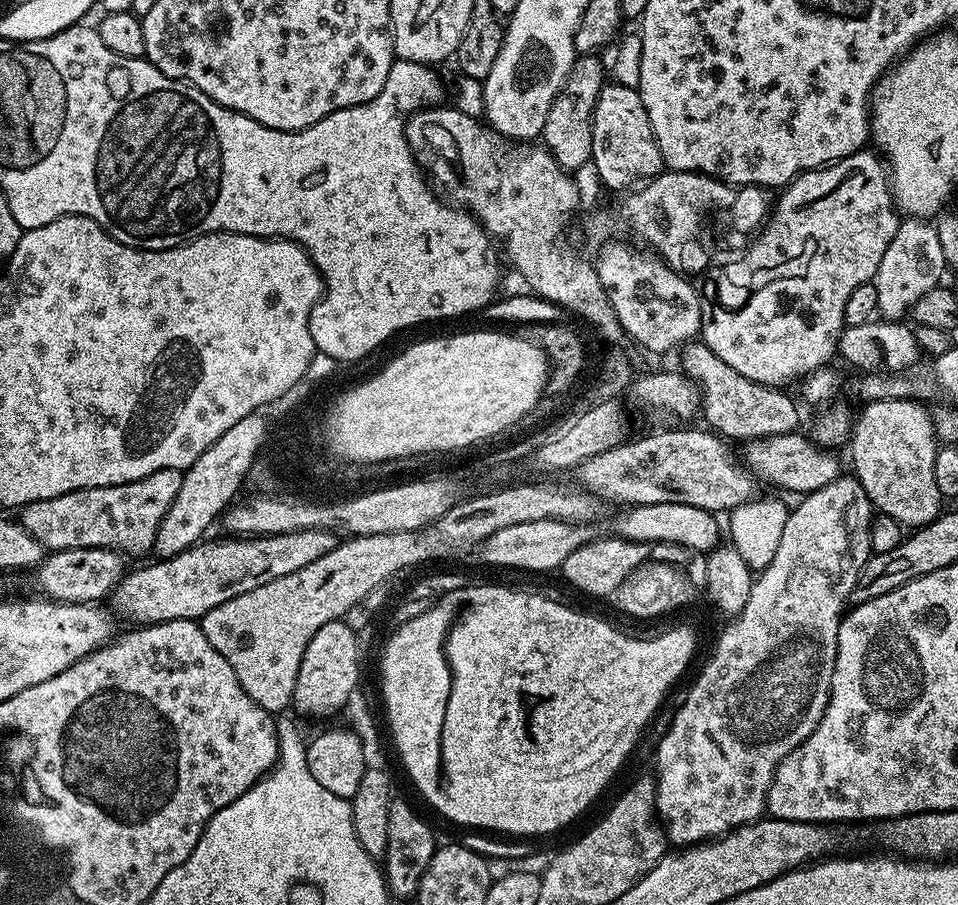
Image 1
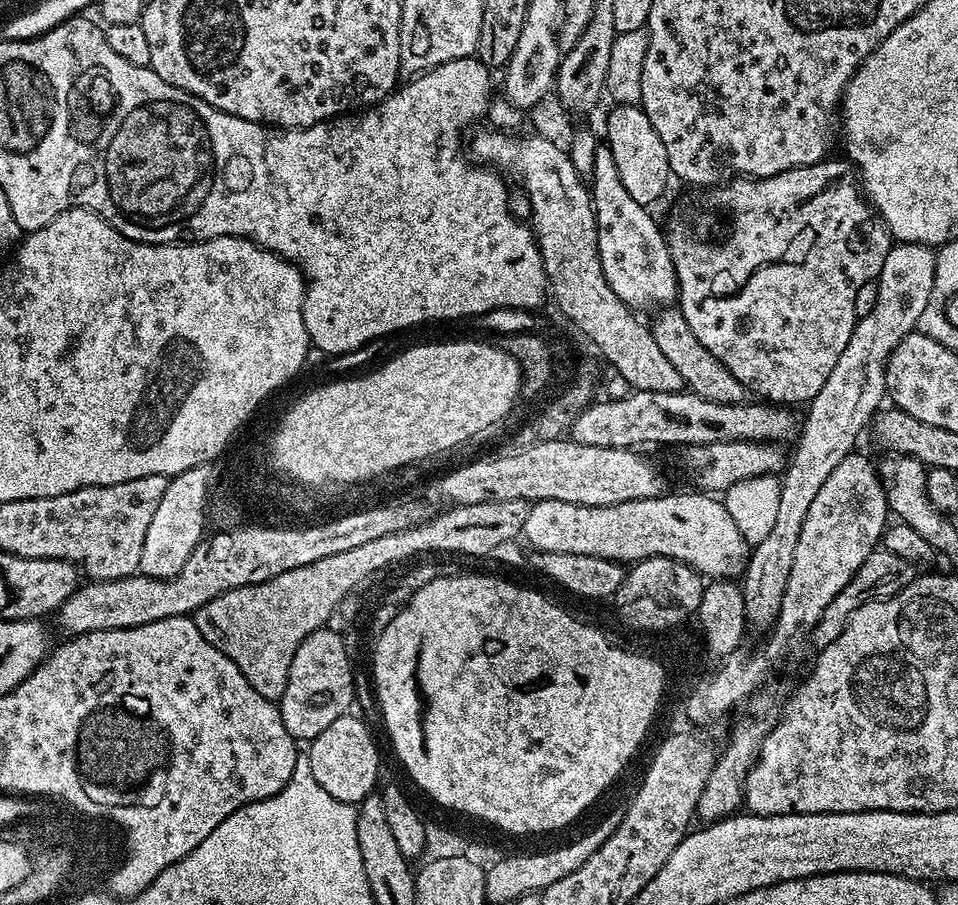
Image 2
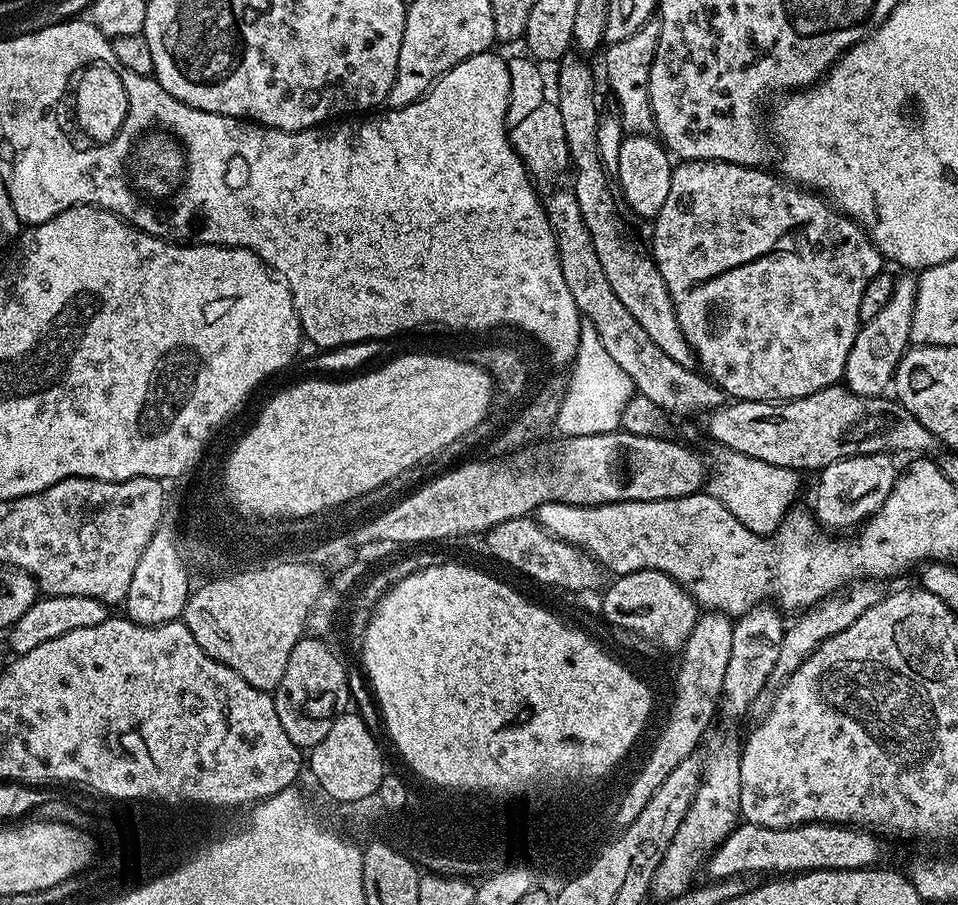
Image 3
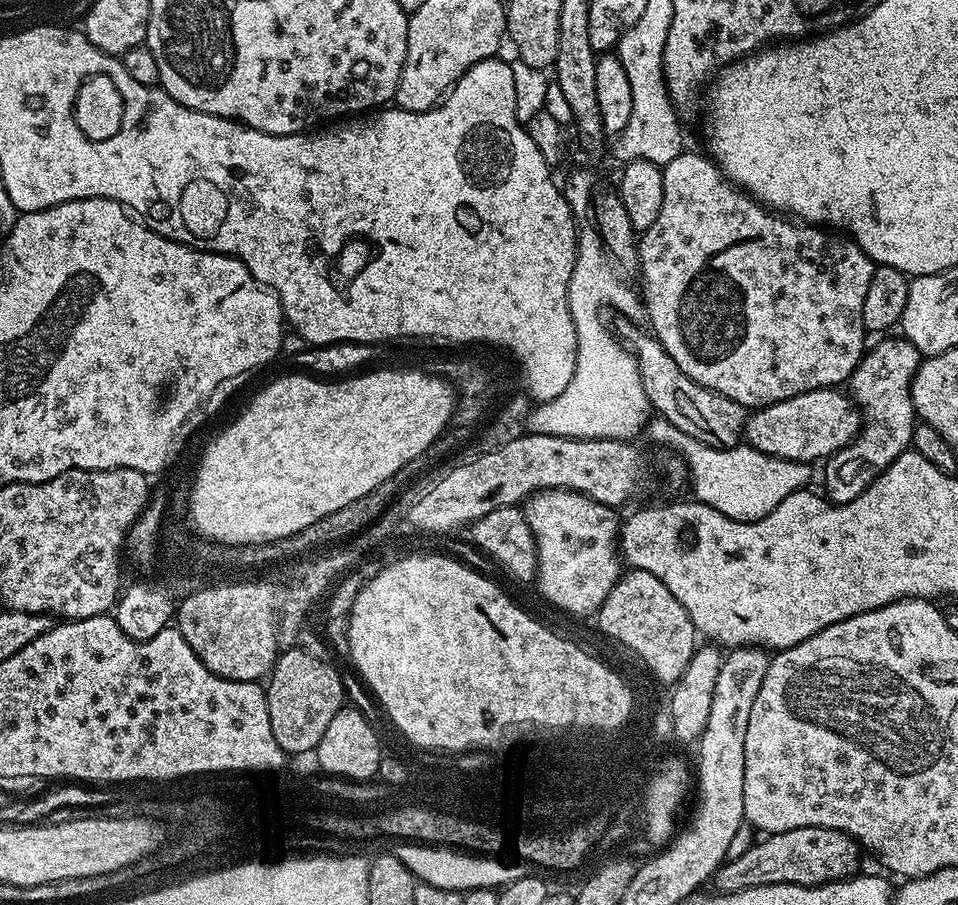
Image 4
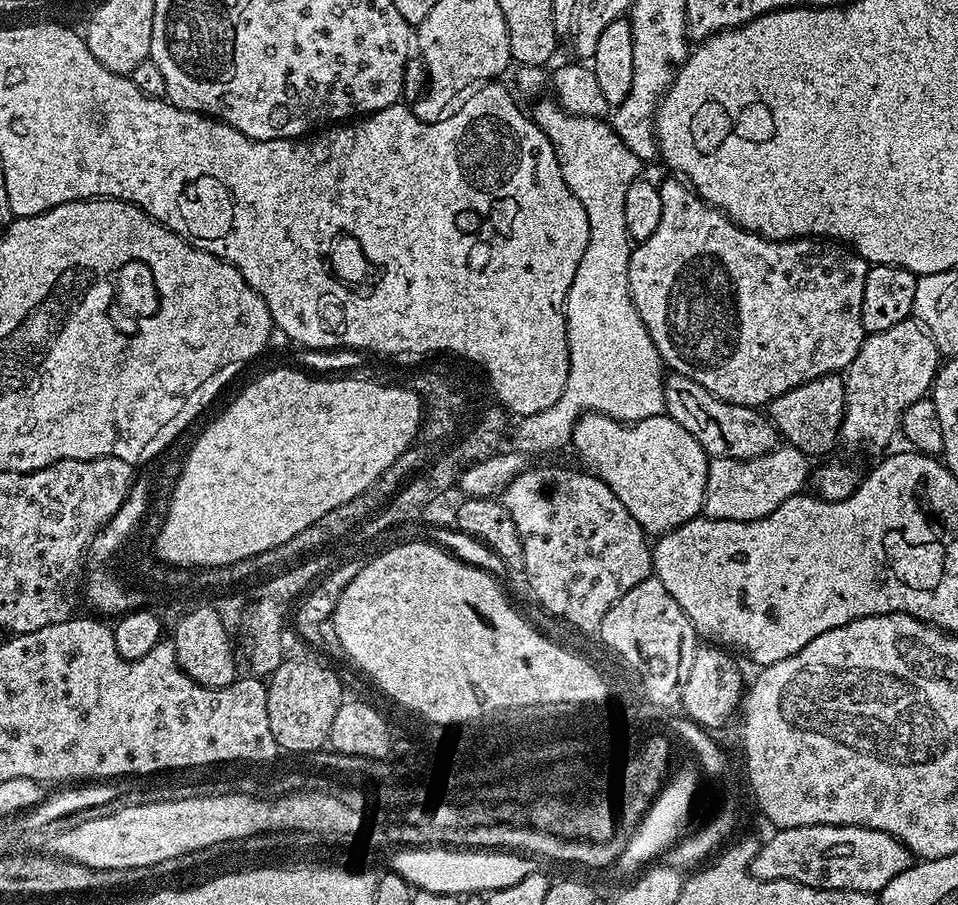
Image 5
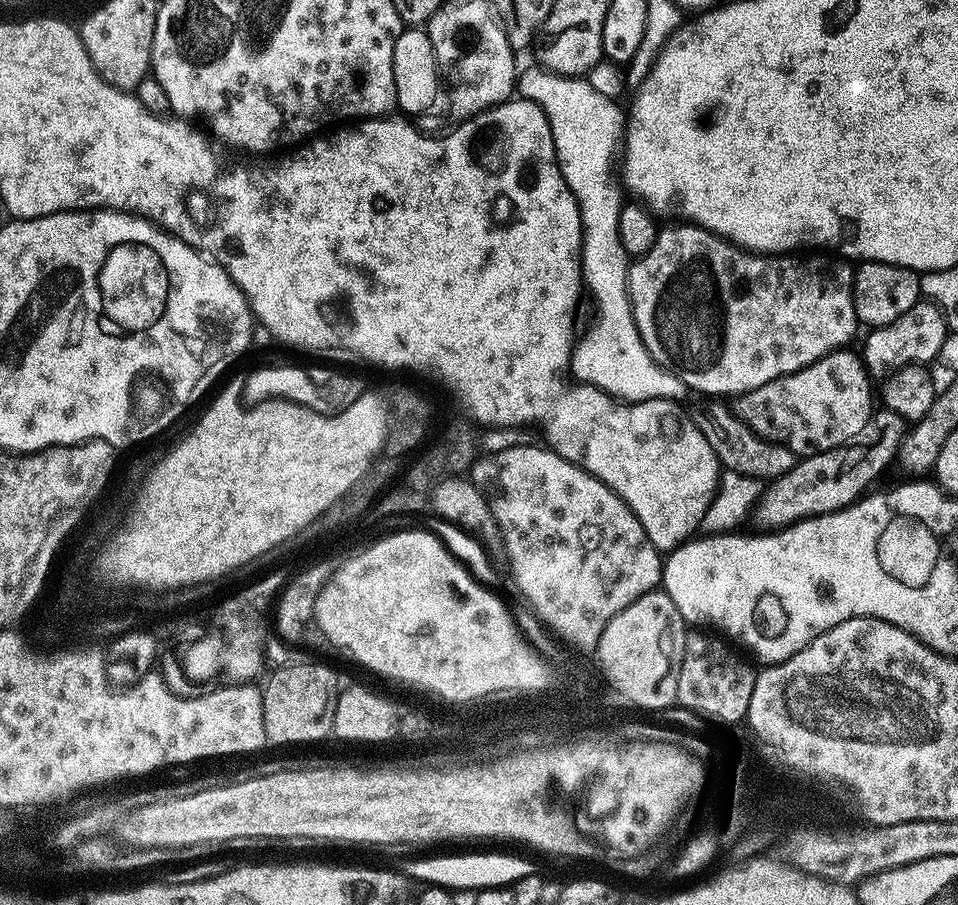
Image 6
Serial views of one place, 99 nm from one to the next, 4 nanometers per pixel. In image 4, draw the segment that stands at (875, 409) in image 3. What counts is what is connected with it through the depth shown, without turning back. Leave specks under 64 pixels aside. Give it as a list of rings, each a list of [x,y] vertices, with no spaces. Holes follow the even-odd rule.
[[[839,387],[815,388],[806,394],[755,409],[744,425],[743,439],[747,447],[803,464],[823,461],[842,450],[859,436],[862,417],[851,395],[840,391],[844,390]]]

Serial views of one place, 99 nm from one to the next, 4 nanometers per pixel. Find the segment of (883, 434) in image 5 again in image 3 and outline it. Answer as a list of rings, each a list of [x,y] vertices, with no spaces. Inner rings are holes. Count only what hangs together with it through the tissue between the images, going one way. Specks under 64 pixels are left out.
[[[879,452],[878,454],[866,454],[865,456],[851,456],[822,469],[819,473],[820,481],[816,484],[814,515],[817,521],[828,530],[833,530],[832,528],[848,528],[844,530],[852,530],[857,526],[863,525],[869,516],[873,516],[880,509],[882,502],[886,502],[886,498],[894,486],[898,475],[898,467],[896,468],[896,464],[892,460],[895,459],[889,453]]]

